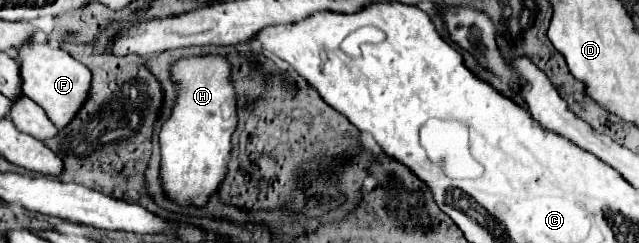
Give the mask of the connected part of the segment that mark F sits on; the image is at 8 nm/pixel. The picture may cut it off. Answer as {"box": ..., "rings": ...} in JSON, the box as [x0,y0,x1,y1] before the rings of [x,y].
{"box":[16,43,92,127],"rings":[[[24,43],[16,47],[16,55],[20,61],[20,79],[24,95],[38,103],[56,127],[66,127],[80,111],[82,103],[88,99],[92,81],[90,71],[74,57],[70,57],[68,51],[54,49],[50,43]]]}

